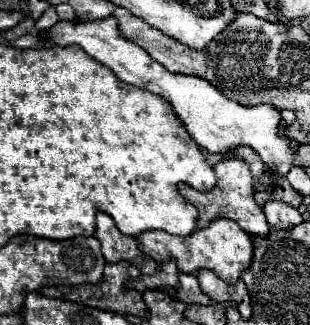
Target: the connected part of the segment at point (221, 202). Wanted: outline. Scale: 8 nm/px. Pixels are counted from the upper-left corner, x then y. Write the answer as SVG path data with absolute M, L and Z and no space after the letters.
M223 159L221 163L215 165L215 175L217 175L217 185L213 191L209 193L201 193L201 191L195 191L193 187L187 187L187 185L179 185L179 193L197 207L199 211L199 221L197 225L203 229L207 227L213 219L219 219L219 217L225 217L225 219L233 219L243 231L247 231L249 235L255 235L255 237L267 237L269 235L269 225L267 225L267 219L265 219L265 213L263 213L263 207L255 203L253 195L255 195L255 187L253 187L253 177L249 173L249 167L247 163L243 163L241 159Z

